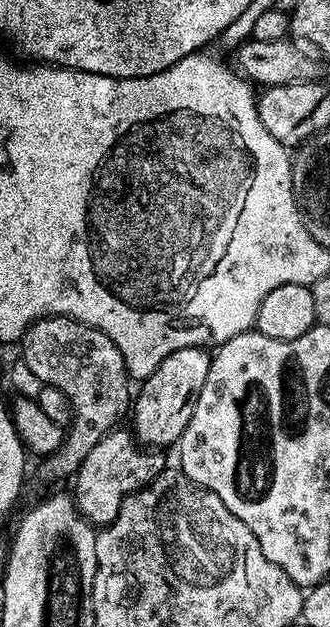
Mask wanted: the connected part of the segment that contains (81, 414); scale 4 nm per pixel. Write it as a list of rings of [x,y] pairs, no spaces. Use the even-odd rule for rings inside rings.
[[[43,316],[34,322],[20,339],[22,345],[21,361],[36,372],[36,376],[43,384],[60,388],[64,396],[68,396],[70,407],[74,413],[73,419],[65,431],[62,443],[58,451],[52,455],[43,457],[42,474],[46,478],[66,478],[77,474],[84,456],[100,444],[105,434],[110,433],[119,425],[122,417],[127,417],[132,406],[132,379],[124,364],[124,356],[120,348],[104,332],[100,332],[95,326],[85,326],[83,322],[77,322],[74,318],[63,318],[61,316]]]

